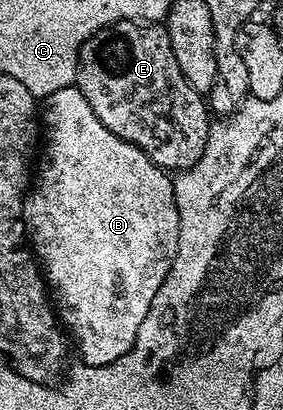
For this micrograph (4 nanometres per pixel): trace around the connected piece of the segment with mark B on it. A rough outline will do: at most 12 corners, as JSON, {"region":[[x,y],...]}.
{"region":[[45,97],[33,252],[84,361],[124,356],[179,241],[172,177]]}

